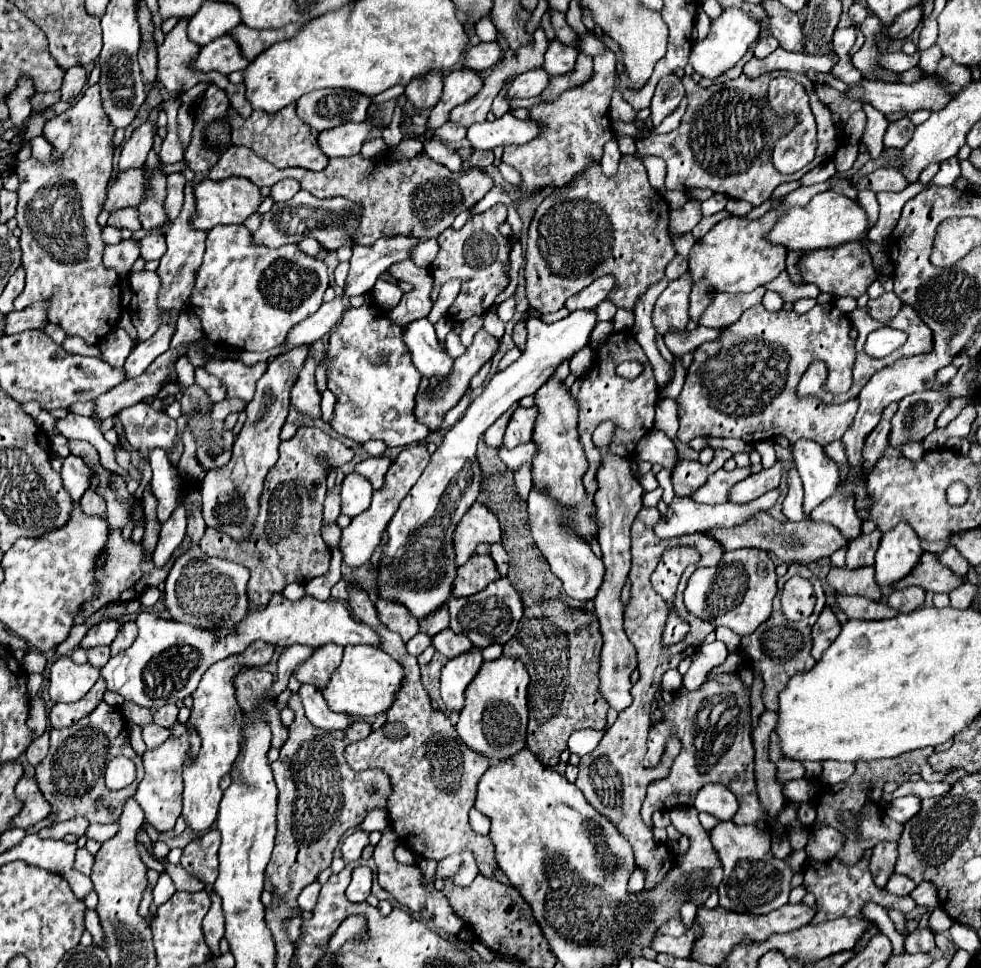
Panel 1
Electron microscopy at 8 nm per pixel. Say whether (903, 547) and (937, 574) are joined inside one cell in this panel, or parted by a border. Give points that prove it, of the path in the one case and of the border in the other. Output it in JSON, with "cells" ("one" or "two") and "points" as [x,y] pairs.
{"cells":"two","points":[[892,590],[892,586],[897,581],[911,573],[917,561],[919,561],[919,557],[924,552]]}

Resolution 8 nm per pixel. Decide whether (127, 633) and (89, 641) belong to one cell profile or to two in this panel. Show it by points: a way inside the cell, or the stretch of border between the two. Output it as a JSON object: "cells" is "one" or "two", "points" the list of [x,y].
{"cells":"two","points":[[110,646],[113,644],[113,641],[117,638],[121,622]]}

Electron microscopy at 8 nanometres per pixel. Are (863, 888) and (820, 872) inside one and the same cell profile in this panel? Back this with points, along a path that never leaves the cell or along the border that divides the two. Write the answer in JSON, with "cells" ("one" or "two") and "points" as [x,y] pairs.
{"cells":"one","points":[[859,889]]}

